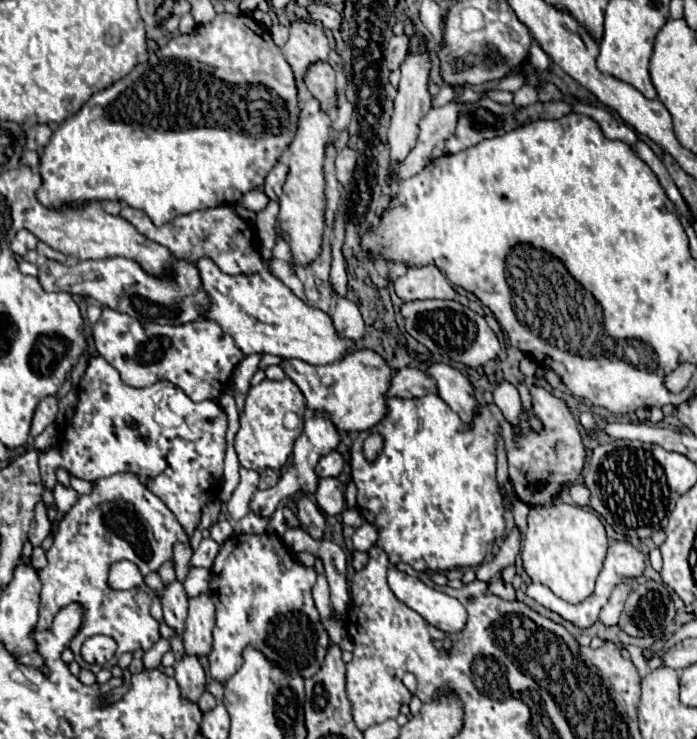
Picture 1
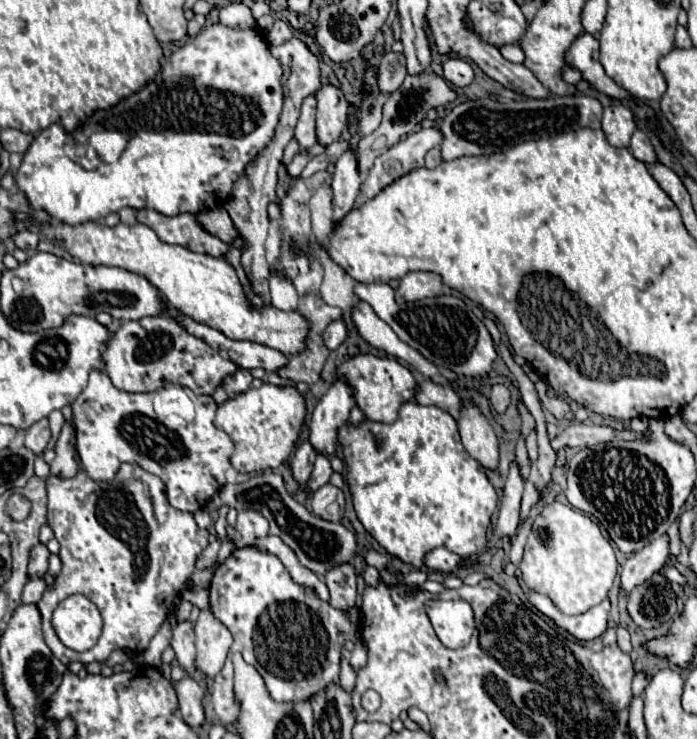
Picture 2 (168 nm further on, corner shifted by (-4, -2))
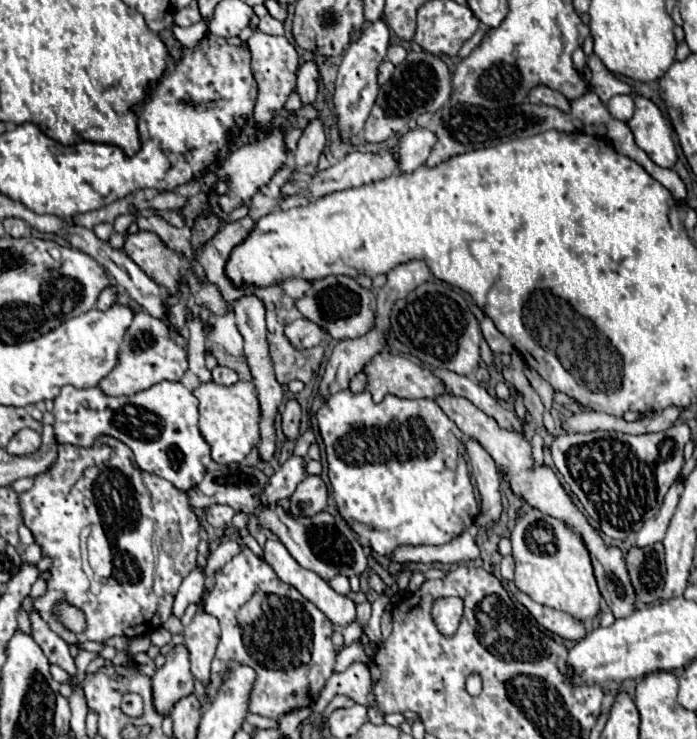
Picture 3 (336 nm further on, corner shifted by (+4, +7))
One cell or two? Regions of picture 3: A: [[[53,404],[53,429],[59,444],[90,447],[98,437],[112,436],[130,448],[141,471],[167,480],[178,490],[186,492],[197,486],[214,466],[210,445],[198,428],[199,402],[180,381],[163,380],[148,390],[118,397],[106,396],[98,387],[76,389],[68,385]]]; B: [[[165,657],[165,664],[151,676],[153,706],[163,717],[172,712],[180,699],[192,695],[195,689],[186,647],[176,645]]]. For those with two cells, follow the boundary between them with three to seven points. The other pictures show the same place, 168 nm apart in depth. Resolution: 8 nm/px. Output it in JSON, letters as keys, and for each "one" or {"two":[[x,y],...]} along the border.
{"A":"one","B":"one"}

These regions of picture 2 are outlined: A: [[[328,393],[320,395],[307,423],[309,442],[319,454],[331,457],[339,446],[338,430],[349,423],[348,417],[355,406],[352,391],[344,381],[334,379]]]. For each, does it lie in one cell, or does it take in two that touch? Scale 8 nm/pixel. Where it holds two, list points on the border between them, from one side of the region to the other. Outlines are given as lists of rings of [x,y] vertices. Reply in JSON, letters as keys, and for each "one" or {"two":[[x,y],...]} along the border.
{"A":"one"}

